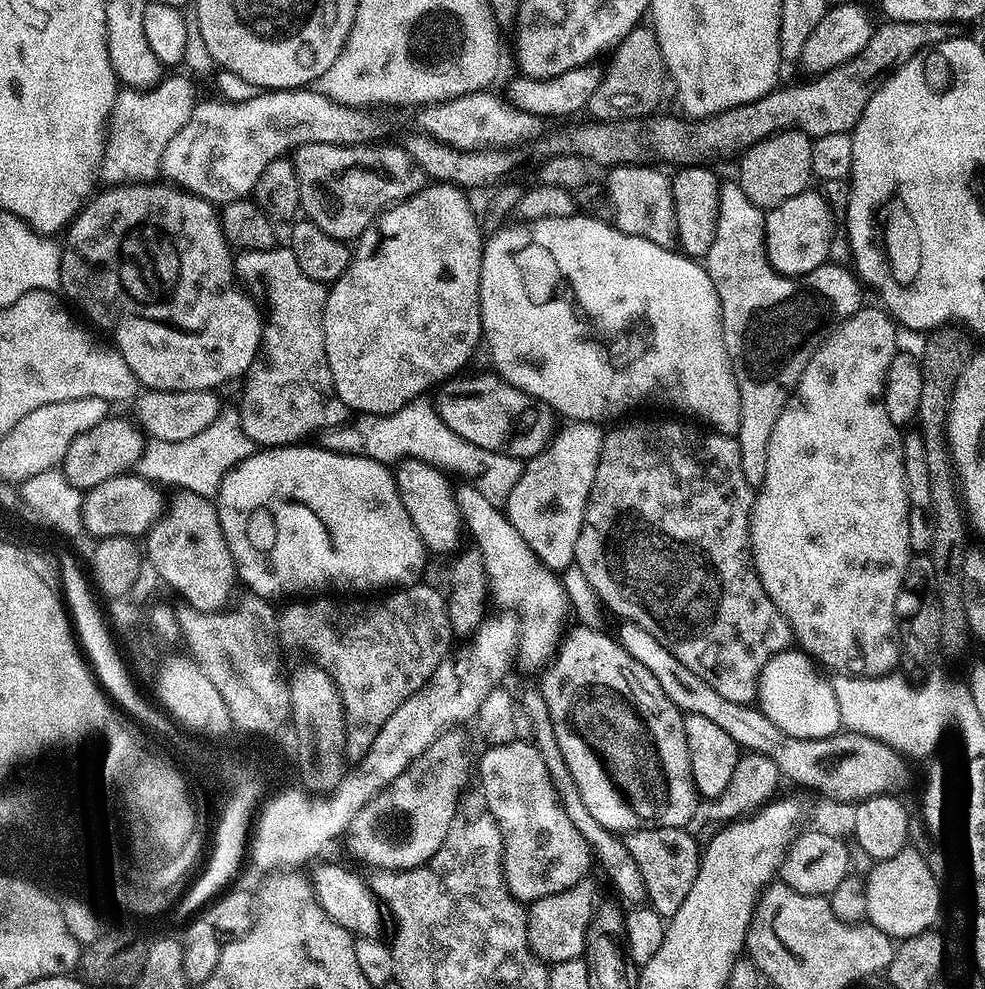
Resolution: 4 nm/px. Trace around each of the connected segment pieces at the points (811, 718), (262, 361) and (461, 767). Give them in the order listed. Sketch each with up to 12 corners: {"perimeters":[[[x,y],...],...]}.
{"perimeters":[[[800,650],[774,654],[754,684],[778,730],[841,731],[831,679]],[[287,246],[237,251],[266,321],[238,403],[261,449],[341,427],[328,288]],[[443,732],[354,814],[348,852],[371,870],[425,864],[468,784]]]}

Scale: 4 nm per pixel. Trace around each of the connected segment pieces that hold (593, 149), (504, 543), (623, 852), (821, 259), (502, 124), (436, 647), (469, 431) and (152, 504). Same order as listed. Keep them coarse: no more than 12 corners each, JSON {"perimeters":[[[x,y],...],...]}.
{"perimeters":[[[888,20],[857,56],[716,116],[542,137],[540,158],[708,166],[779,132],[851,133],[887,77],[961,32]],[[471,482],[455,494],[491,599],[520,615],[518,660],[547,665],[570,612],[561,577]],[[539,687],[518,696],[531,743],[574,827],[626,906],[648,887],[627,843],[586,810]],[[815,190],[764,217],[768,261],[804,276],[829,259],[832,212]],[[485,90],[419,109],[455,148],[516,146],[537,117]],[[427,582],[381,600],[288,602],[281,645],[344,707],[358,762],[449,655]],[[495,374],[434,396],[454,434],[482,450],[537,456],[558,428],[549,404]],[[130,472],[87,489],[83,529],[97,539],[145,535],[164,509]]]}

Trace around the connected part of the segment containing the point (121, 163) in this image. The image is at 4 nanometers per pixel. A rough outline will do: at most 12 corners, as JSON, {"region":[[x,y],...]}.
{"region":[[184,76],[121,87],[99,179],[155,181],[198,97]]}

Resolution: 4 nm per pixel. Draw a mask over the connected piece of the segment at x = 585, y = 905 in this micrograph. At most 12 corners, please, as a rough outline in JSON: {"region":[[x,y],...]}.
{"region":[[584,886],[534,901],[528,946],[551,966],[583,957]]}

